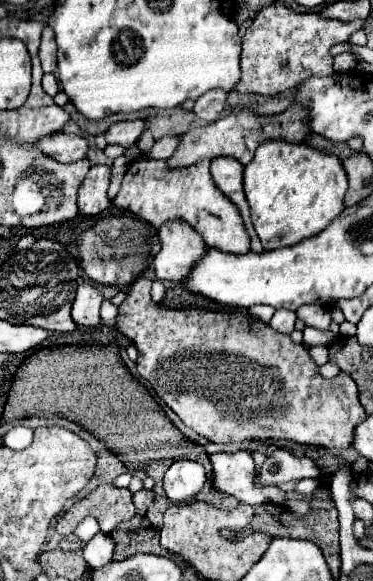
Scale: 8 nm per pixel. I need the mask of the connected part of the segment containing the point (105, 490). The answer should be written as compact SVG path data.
M102 484L86 498L78 500L68 512L58 516L56 532L60 536L70 536L78 522L86 516L94 516L106 534L120 522L132 520L136 514L132 504L132 492L128 488L116 488L114 484Z

